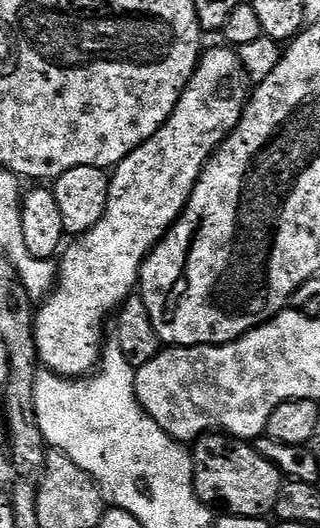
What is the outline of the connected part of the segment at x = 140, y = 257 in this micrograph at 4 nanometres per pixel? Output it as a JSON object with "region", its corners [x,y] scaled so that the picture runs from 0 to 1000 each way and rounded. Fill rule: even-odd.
{"region":[[[716,89],[700,91],[644,91],[631,98],[616,133],[597,142],[522,233],[497,241],[497,248],[472,256],[472,263],[450,267],[350,322],[341,390],[322,415],[297,430],[284,430],[284,438],[238,451],[219,472],[213,466],[200,473],[203,496],[184,502],[184,538],[163,559],[125,572],[103,617],[116,644],[116,674],[150,705],[178,706],[191,714],[266,718],[319,689],[316,621],[328,616],[328,598],[341,591],[344,598],[375,585],[381,574],[431,545],[441,500],[491,466],[491,458],[513,449],[516,439],[553,420],[641,320],[641,311],[666,299],[681,278],[728,254],[753,220],[766,216],[766,201],[784,182],[784,148],[766,133],[766,121],[753,117],[750,98]]]}

